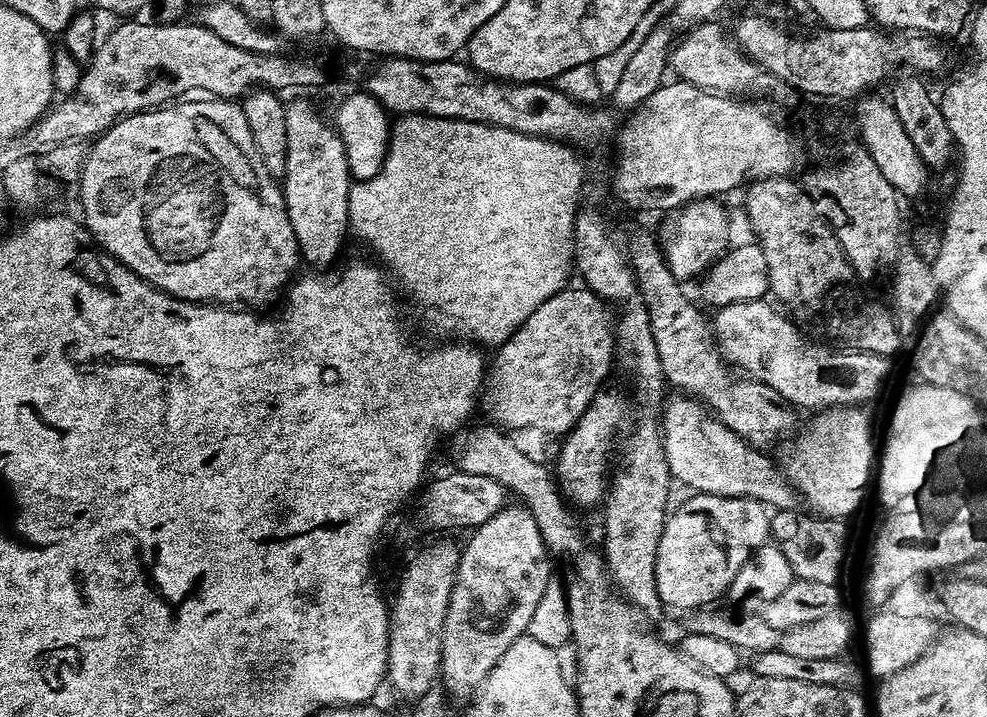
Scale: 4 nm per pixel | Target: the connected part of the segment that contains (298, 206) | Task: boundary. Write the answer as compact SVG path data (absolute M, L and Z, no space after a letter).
M308 98L291 101L286 107L286 170L282 191L286 214L305 265L313 264L316 267L313 269L324 270L341 259L344 235L347 237L350 232L348 199L353 183L348 175L348 155L335 127L320 117Z

